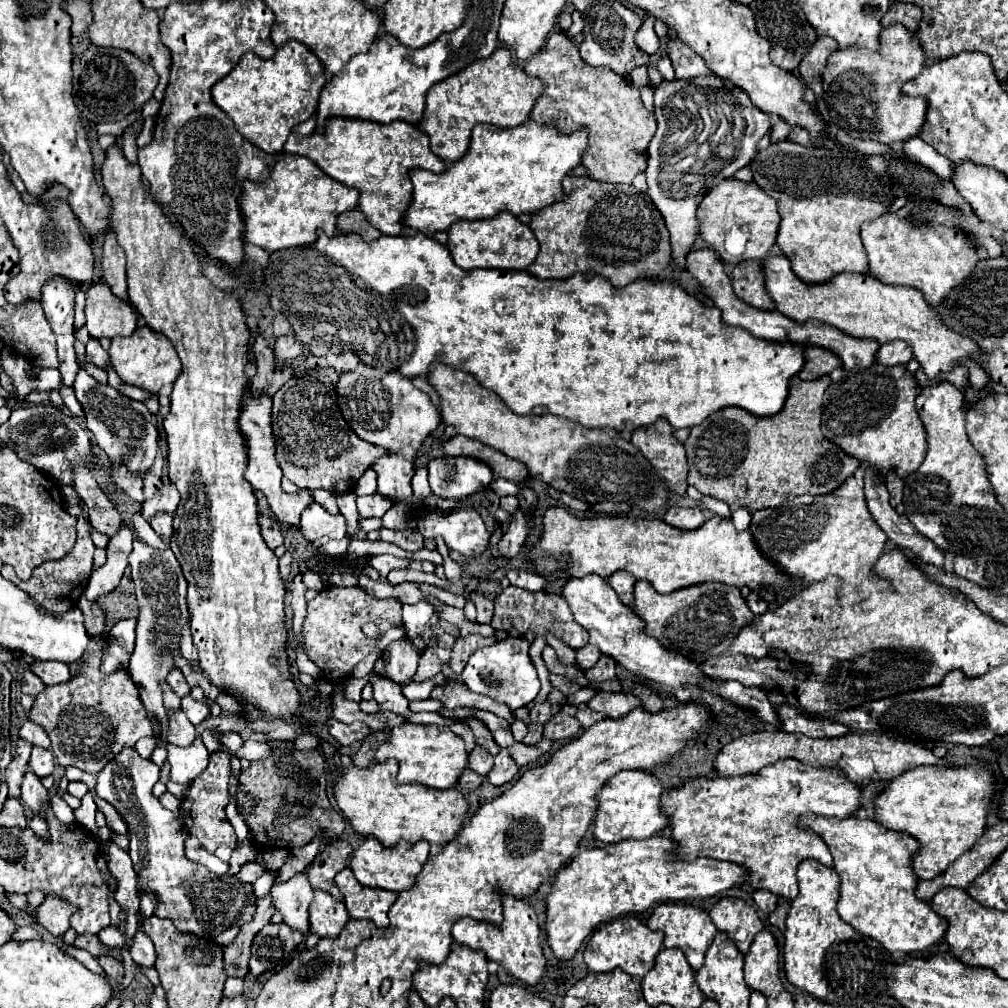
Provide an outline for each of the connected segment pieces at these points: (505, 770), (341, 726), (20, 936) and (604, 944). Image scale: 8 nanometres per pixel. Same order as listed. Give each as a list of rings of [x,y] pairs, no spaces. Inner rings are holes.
[[[501,750],[497,756],[495,756],[495,766],[491,768],[491,772],[487,774],[489,782],[495,784],[495,786],[501,786],[501,784],[507,784],[515,778],[517,774],[517,764],[513,762],[513,758],[509,756],[507,750]]]
[[[329,718],[327,720],[327,728],[329,728],[329,734],[341,744],[341,746],[349,746],[357,740],[363,740],[371,730],[365,722],[351,722],[351,724],[345,724],[345,722],[339,722],[335,718]]]
[[[18,927],[11,937],[12,940],[26,941],[32,939],[41,939],[40,934],[32,927]]]
[[[623,916],[617,920],[611,920],[609,924],[599,926],[593,936],[587,942],[585,948],[585,964],[593,972],[609,972],[613,968],[621,968],[623,972],[643,978],[655,962],[655,956],[663,948],[663,932],[649,930],[643,922],[639,922],[635,916]]]

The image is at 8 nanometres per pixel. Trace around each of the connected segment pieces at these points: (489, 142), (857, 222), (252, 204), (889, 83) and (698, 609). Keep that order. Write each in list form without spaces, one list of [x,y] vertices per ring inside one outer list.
[[[527,120],[515,128],[497,128],[493,124],[477,124],[471,132],[467,156],[451,164],[443,174],[413,170],[413,204],[405,216],[405,224],[419,232],[447,230],[457,220],[493,218],[499,212],[533,214],[561,198],[565,198],[561,180],[579,166],[587,148],[587,128],[561,134],[549,124]]]
[[[779,142],[759,152],[753,158],[751,168],[753,182],[757,182],[779,204],[781,226],[777,234],[777,246],[791,260],[791,268],[801,280],[807,284],[825,284],[841,272],[869,272],[869,260],[859,228],[863,222],[883,216],[897,198],[893,178],[887,170],[887,160],[883,156],[865,156],[861,152],[843,148],[803,148],[793,142]]]
[[[283,152],[265,182],[245,182],[241,210],[245,220],[245,240],[265,248],[267,252],[313,244],[315,228],[323,228],[327,236],[337,234],[339,214],[357,208],[359,190],[349,188],[327,176],[313,160],[299,154]]]
[[[891,24],[881,32],[881,48],[871,52],[867,48],[849,46],[829,56],[823,72],[825,104],[831,122],[853,138],[877,140],[883,144],[897,144],[917,136],[927,120],[927,98],[911,98],[901,92],[903,84],[913,80],[925,64],[925,50],[915,32]]]
[[[637,580],[633,590],[633,606],[629,606],[643,622],[643,632],[657,638],[665,648],[683,652],[695,662],[711,660],[729,650],[739,632],[753,622],[753,612],[741,598],[739,588],[727,584],[697,584],[671,594],[657,594],[647,580]]]

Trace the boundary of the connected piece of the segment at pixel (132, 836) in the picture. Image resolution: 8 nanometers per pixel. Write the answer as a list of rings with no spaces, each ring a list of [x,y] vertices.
[[[125,746],[119,756],[115,756],[99,774],[97,774],[97,786],[95,786],[95,794],[103,800],[107,800],[109,804],[113,804],[117,808],[117,812],[123,816],[123,820],[129,826],[129,856],[133,860],[133,868],[139,876],[141,888],[143,892],[155,892],[157,894],[157,906],[155,906],[155,914],[159,918],[171,918],[175,928],[179,932],[185,934],[195,934],[201,938],[207,938],[219,946],[231,944],[237,934],[241,932],[241,926],[251,922],[255,916],[255,908],[257,908],[257,896],[253,892],[253,884],[249,882],[241,882],[235,876],[217,876],[211,874],[207,868],[203,868],[201,864],[191,862],[185,852],[183,852],[183,842],[187,838],[185,832],[185,824],[181,820],[179,812],[171,812],[165,810],[159,800],[151,794],[151,788],[155,786],[155,782],[159,780],[159,766],[153,760],[141,758],[139,752],[135,750],[135,746]]]

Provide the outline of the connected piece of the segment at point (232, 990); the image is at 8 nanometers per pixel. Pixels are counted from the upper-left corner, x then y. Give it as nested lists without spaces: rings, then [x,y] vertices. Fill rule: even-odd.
[[[227,978],[224,989],[223,995],[225,997],[233,998],[235,996],[240,995],[243,992],[243,979],[241,978]]]

